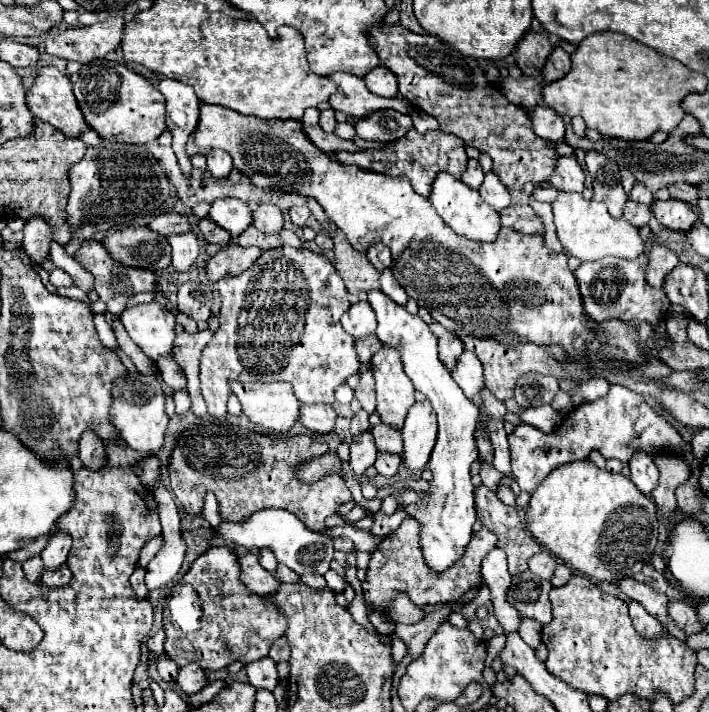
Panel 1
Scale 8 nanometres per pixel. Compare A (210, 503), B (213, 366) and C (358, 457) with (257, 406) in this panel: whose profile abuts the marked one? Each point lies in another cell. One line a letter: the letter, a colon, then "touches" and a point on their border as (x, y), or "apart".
A: apart
B: touches (266, 382)
C: apart

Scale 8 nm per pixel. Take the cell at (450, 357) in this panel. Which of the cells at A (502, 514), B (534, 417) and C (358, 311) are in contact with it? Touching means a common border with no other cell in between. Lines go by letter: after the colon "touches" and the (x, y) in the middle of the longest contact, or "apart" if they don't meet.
A: apart
B: apart
C: apart

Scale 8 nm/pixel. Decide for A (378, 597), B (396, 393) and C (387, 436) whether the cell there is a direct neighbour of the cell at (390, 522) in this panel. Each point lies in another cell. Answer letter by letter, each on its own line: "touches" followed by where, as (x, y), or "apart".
A: touches (397, 527)
B: apart
C: apart

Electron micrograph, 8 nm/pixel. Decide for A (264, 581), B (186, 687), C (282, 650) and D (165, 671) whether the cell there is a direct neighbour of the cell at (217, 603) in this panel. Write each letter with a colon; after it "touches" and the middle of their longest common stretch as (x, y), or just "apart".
A: touches (243, 581)
B: touches (194, 663)
C: touches (272, 642)
D: touches (172, 659)

